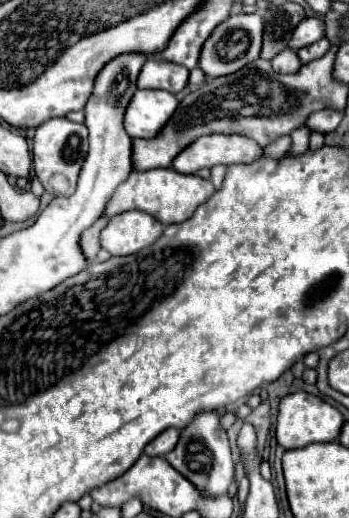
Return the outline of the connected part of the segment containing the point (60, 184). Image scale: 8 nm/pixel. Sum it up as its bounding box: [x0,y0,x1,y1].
[32,117,88,197]

